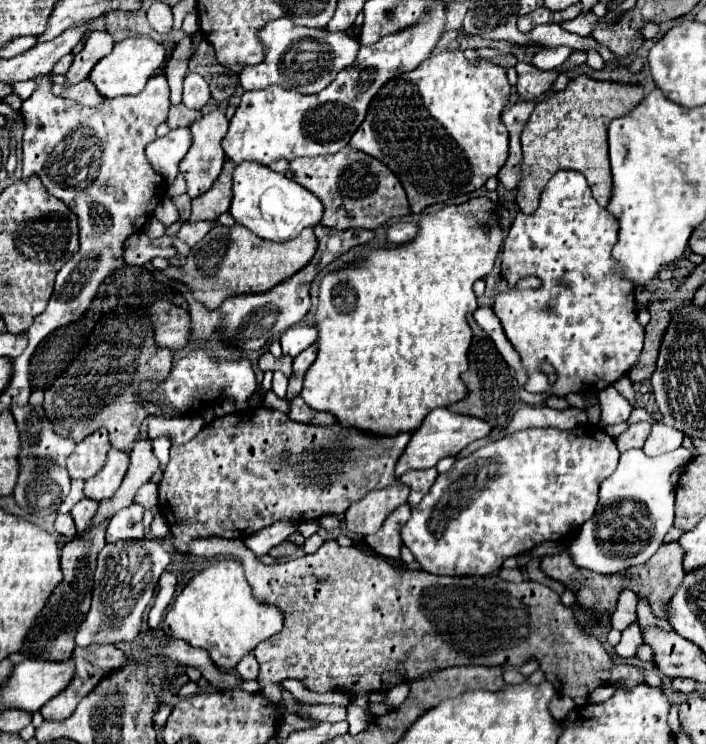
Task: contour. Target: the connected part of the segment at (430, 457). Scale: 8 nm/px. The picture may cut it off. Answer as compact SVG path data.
M436 408L428 414L428 418L424 420L424 424L412 434L406 450L402 452L402 458L396 464L396 478L400 478L404 472L414 470L414 468L434 468L438 460L446 458L446 456L456 456L458 452L462 452L470 442L486 438L490 434L490 424L482 422L474 416L462 416L462 414L452 414L446 408Z

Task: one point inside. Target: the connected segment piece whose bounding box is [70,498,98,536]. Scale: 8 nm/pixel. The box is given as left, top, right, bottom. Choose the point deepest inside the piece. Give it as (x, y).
(83, 512)

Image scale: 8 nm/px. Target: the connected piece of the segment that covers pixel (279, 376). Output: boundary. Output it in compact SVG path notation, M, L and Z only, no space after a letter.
M274 372L274 384L272 384L272 392L278 398L286 398L286 388L288 388L288 378L282 372Z

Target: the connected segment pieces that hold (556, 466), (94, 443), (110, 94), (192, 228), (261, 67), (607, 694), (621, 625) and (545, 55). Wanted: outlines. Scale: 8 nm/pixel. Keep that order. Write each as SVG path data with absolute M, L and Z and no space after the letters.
M590 426L590 436L586 434L584 428L574 428L574 430L526 428L526 430L518 430L510 436L504 436L496 442L490 442L490 444L478 448L476 452L472 452L466 458L456 460L456 464L448 472L438 474L438 478L436 478L434 486L430 488L430 492L422 498L422 502L418 506L412 508L412 518L406 522L406 526L402 526L402 540L410 548L416 562L422 566L422 570L426 570L430 574L440 574L440 576L486 576L486 574L496 572L498 568L502 568L506 558L528 552L536 544L542 544L546 540L564 540L564 538L574 536L580 530L580 526L594 516L594 510L596 510L596 504L598 504L598 488L616 470L618 456L620 456L620 452L614 444L614 438L610 438L598 426Z
M98 428L94 434L90 434L80 444L76 444L74 454L68 458L70 478L88 480L88 478L96 476L106 464L108 450L110 450L108 430Z
M148 36L126 38L126 40L118 42L114 46L114 50L106 58L102 58L102 62L98 62L98 66L92 68L88 80L96 86L98 94L104 100L138 94L146 86L148 78L164 64L164 60L166 60L166 52L164 52L162 44L154 42L152 38L148 38Z
M186 222L186 224L182 224L178 238L184 240L188 246L194 246L196 238L204 238L206 228L214 228L214 222L194 222L194 224Z
M278 18L270 22L266 28L262 28L260 38L266 50L266 58L262 64L246 66L240 72L240 86L244 90L260 90L270 84L278 84L302 94L316 94L324 90L340 70L352 66L360 50L360 42L344 32L296 26L288 18Z
M608 685L598 688L589 696L588 701L594 704L599 704L608 700L608 698L610 698L616 691L616 689L613 687L614 686Z
M622 590L622 594L620 594L620 600L618 600L618 608L616 608L616 612L612 614L612 618L610 618L610 622L612 622L612 628L616 628L616 630L626 630L632 622L634 622L634 618L636 618L636 614L634 614L634 606L636 606L636 594L634 592L630 592L630 590Z
M558 46L558 48L550 48L550 50L538 50L530 64L534 68L538 68L538 70L554 70L570 56L570 52L572 50L568 46Z

